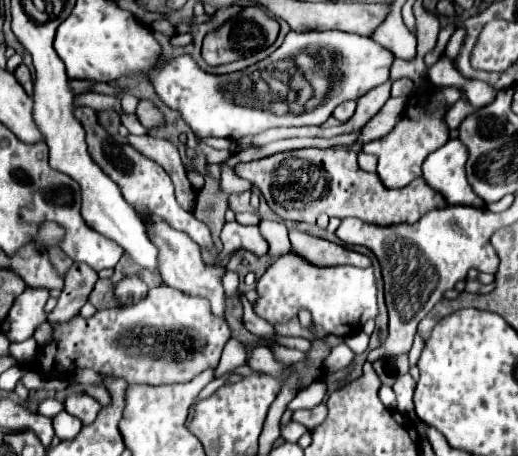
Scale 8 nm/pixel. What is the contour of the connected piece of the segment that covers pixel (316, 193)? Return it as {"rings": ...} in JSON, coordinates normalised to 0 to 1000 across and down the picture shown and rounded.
{"rings":[[[674,322],[550,331],[512,349],[461,357],[454,379],[492,406],[508,423],[515,450],[542,480],[558,485],[608,489],[620,467],[631,467],[635,476],[693,476],[701,489],[747,498],[801,489],[832,458],[863,450],[863,441],[813,388],[778,414],[747,414],[724,379],[708,379],[693,366],[689,336]]]}

